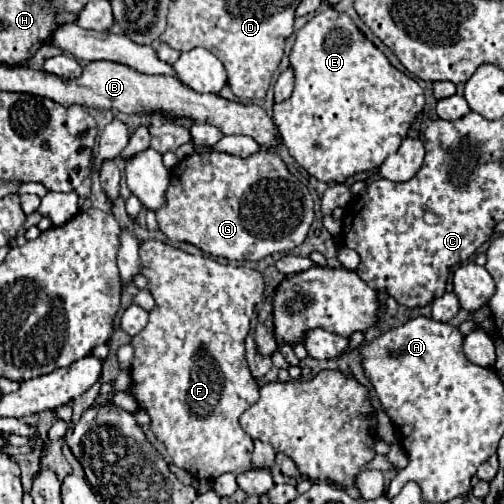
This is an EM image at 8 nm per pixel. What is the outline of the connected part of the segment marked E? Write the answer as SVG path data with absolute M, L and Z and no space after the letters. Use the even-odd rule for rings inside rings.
M332 8L316 14L296 34L290 66L296 76L296 86L288 100L274 104L272 120L290 156L320 182L346 182L352 174L378 168L400 148L410 124L424 106L424 92L416 80L398 72L346 14Z

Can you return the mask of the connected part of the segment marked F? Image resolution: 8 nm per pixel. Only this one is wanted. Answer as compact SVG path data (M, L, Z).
M160 240L140 244L140 274L148 278L148 290L156 300L146 328L132 338L134 362L130 366L132 396L150 416L150 430L166 446L172 464L190 472L196 480L216 480L232 472L242 474L252 468L252 438L240 428L238 418L250 408L260 386L248 370L244 338L250 330L250 316L264 294L264 278L258 270L220 264L214 258L192 256Z

